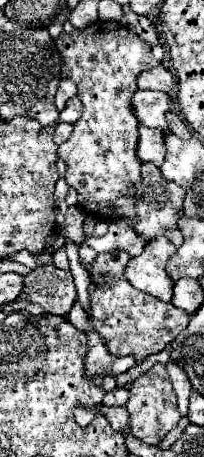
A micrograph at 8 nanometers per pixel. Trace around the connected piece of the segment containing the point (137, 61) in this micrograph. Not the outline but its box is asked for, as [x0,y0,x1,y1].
[55,20,161,220]

